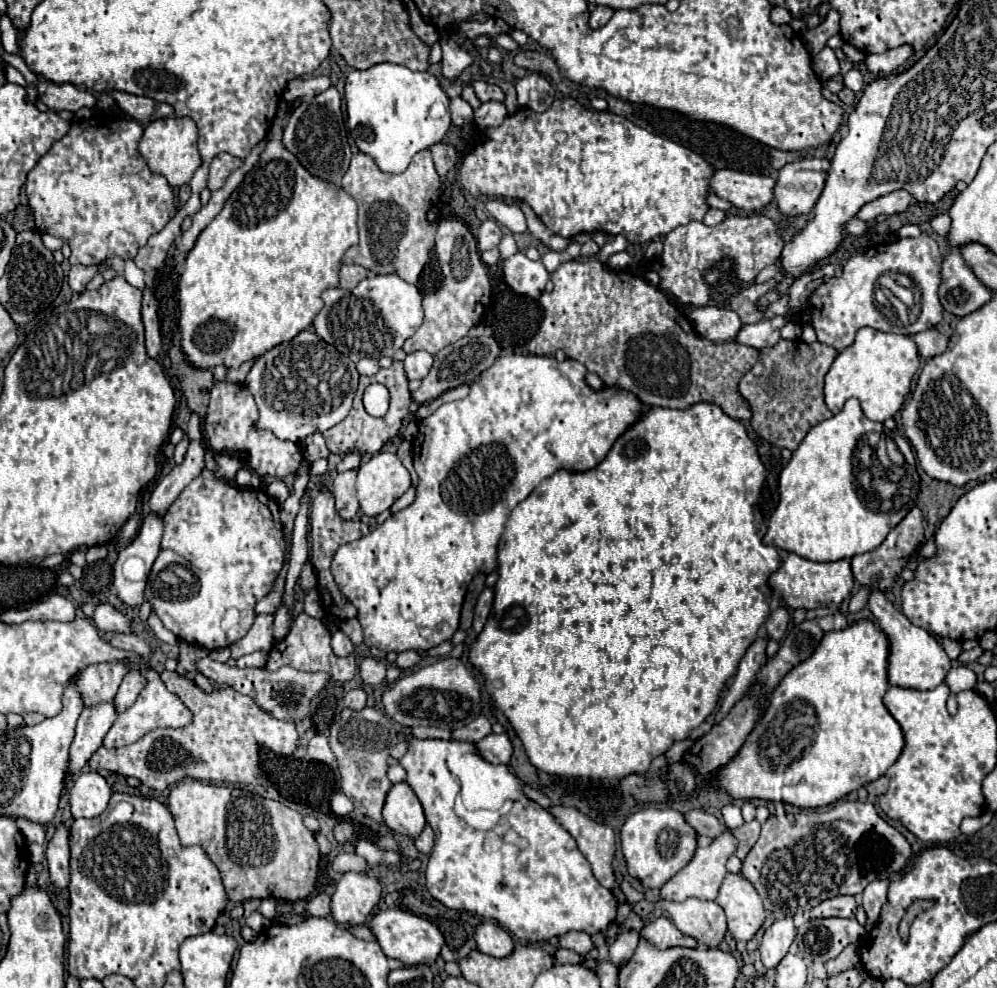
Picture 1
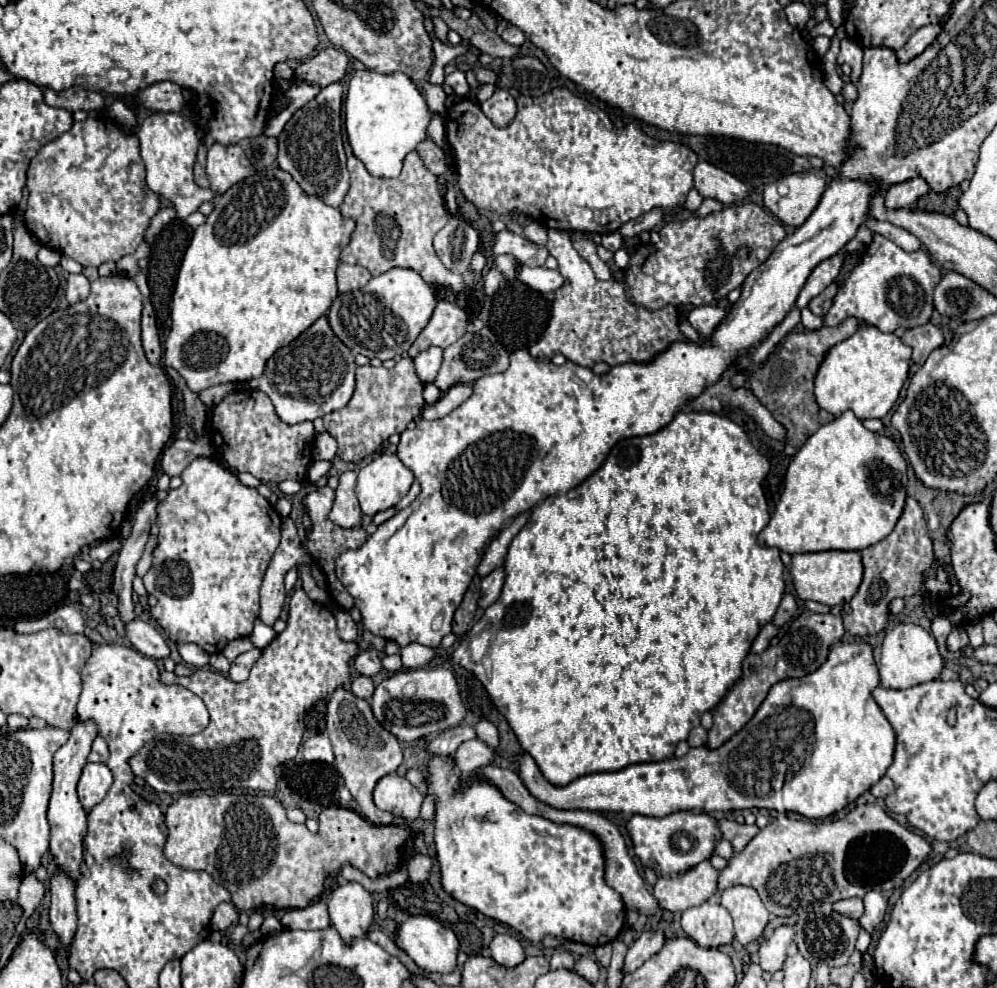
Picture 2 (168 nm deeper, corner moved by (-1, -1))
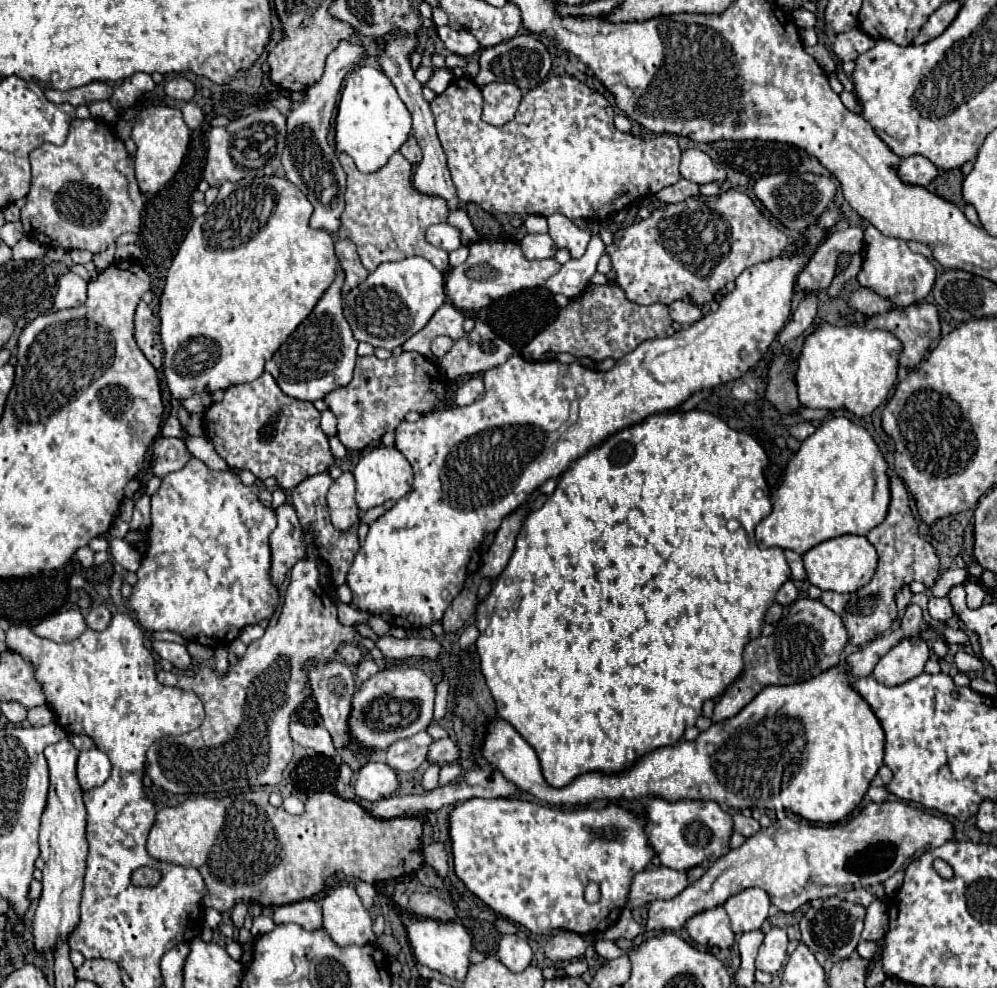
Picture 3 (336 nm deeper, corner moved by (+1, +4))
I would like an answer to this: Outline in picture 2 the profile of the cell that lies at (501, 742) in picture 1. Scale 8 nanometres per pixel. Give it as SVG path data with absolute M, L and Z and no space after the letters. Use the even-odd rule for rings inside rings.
M475 738L475 740L463 742L457 748L457 754L453 754L453 758L455 758L455 764L461 774L471 774L477 768L491 766L495 760L495 750L491 746L487 746L483 740Z

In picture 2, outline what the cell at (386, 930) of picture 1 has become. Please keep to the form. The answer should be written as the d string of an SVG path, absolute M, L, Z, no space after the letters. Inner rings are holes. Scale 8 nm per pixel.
M409 916L405 922L401 922L393 934L395 944L423 970L423 972L451 972L455 970L455 960L459 952L459 942L453 934L453 930L445 928L441 922L437 922L431 916Z

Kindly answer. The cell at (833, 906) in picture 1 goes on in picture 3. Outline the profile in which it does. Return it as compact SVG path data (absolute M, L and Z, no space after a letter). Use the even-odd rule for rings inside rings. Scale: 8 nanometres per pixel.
M853 889L853 891L847 893L847 901L859 903L863 907L869 907L875 901L875 895L871 895L867 889Z

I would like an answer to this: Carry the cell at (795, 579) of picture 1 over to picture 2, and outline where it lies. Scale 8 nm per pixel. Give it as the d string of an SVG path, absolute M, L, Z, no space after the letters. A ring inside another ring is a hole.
M827 550L827 552L813 552L813 554L795 554L791 556L791 578L795 592L801 600L815 600L827 606L845 604L853 598L861 584L861 556L859 552L845 552L845 550Z

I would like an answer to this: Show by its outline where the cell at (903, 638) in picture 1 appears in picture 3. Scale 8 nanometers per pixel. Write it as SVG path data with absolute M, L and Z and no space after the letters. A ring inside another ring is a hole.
M911 637L887 651L873 669L873 677L889 687L901 685L923 673L929 659L929 647L923 637Z

